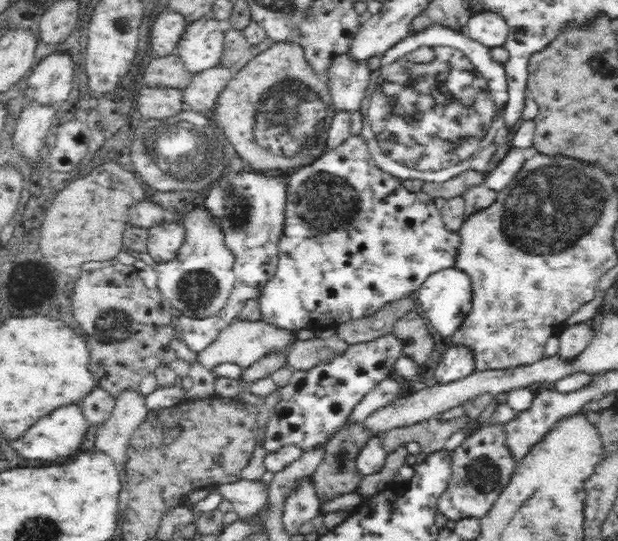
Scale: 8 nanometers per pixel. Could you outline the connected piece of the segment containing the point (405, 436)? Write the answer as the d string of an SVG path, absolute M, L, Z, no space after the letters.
M460 416L450 420L421 420L410 426L390 430L378 438L386 453L395 451L402 444L418 442L421 445L421 456L444 449L446 440L458 430L465 428L471 418Z

